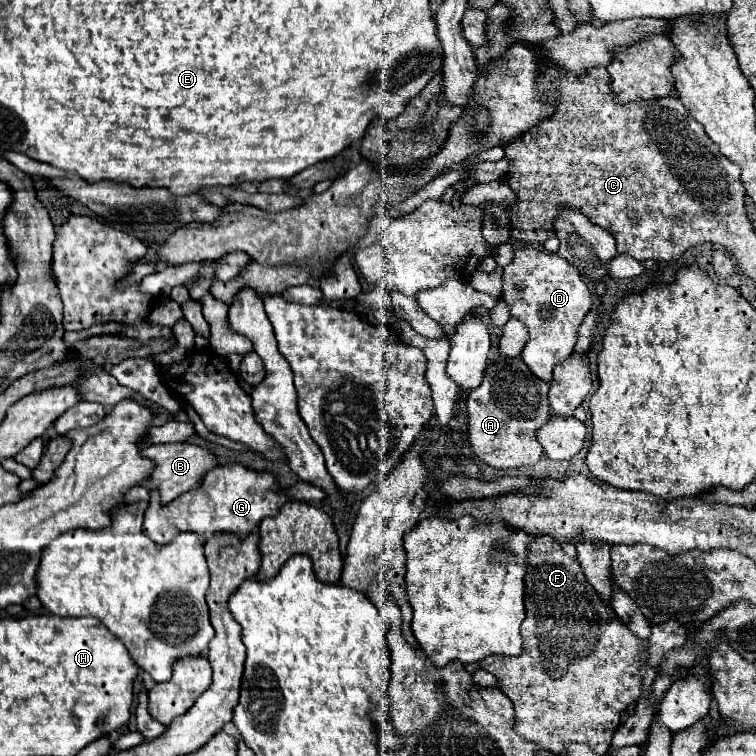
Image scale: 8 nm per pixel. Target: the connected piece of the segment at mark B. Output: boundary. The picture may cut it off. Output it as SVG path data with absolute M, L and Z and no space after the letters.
M166 443L166 445L150 445L150 447L142 447L142 455L148 459L156 461L156 467L152 471L152 475L148 475L148 479L144 481L144 487L148 491L158 491L160 493L160 501L162 505L170 503L172 499L176 499L178 495L190 491L190 489L198 489L202 475L216 467L218 461L216 457L206 449L206 447L198 447L198 445L188 445L188 443Z

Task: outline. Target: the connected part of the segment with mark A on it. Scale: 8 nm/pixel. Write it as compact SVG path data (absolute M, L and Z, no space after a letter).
M520 357L502 365L490 365L480 387L468 395L468 439L482 463L494 469L516 469L536 463L542 455L536 431L550 419L548 385L538 381Z

